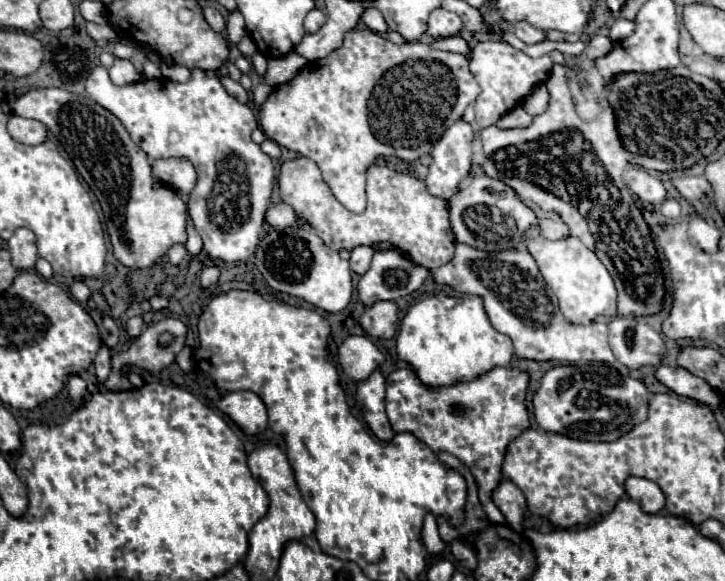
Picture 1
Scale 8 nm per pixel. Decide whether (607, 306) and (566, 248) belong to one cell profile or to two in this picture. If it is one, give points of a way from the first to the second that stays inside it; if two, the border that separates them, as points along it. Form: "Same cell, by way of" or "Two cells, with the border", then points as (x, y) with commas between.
Same cell, by way of (579, 280)

